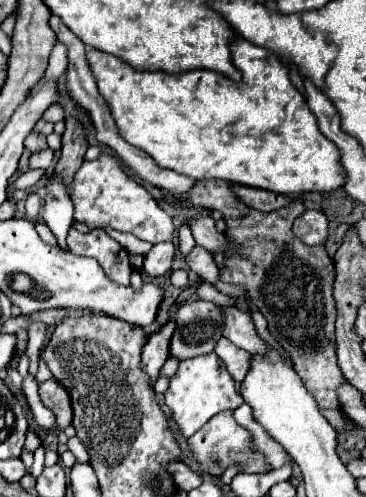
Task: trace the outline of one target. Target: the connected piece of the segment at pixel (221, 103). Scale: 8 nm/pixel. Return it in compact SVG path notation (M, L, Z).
M243 37L231 41L231 57L235 67L243 73L239 83L205 69L185 73L135 71L131 65L109 53L87 49L87 61L97 79L97 89L105 99L121 137L147 151L157 165L193 179L225 179L281 195L339 189L345 181L339 165L339 151L321 135L305 99L293 83L287 81L289 69L269 49L261 49Z

